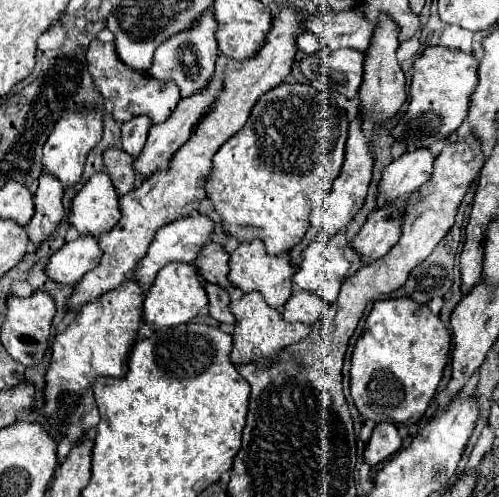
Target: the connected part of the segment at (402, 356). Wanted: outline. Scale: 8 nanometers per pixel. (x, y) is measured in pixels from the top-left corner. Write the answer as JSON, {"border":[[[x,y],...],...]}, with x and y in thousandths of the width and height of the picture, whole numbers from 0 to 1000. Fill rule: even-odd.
{"border":[[[824,600],[752,608],[703,712],[703,801],[715,825],[756,853],[727,909],[739,938],[772,930],[804,901],[804,877],[792,857],[828,857],[844,845],[884,769],[900,704],[900,664],[852,612],[836,612]]]}

